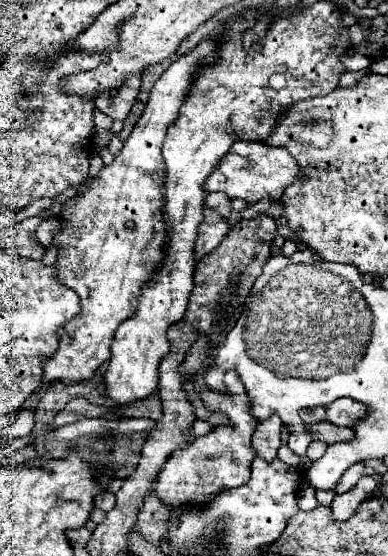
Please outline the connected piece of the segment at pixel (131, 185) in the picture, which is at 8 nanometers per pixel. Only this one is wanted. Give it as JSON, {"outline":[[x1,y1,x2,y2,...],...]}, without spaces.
{"outline":[[215,32,201,40,195,50,175,60,151,88,149,100,139,122,133,126,129,138,125,140,121,152,115,156,111,166,103,166,93,184,79,196,63,204,61,216,69,222,61,232,55,234,53,244,59,248,57,268,63,284,73,288,81,298,81,312,61,330,61,340,55,356,43,368,43,380,55,382,79,382,93,376,93,372,111,356,111,342,119,324,135,312,135,300,139,298,139,288,143,280,151,278,151,272,161,264,161,246,163,246,163,224,159,224,159,204,163,204,163,158,161,146,167,134,167,128,175,124,179,108,189,96,189,90,195,82,195,72,215,66,221,60,221,32]]}

